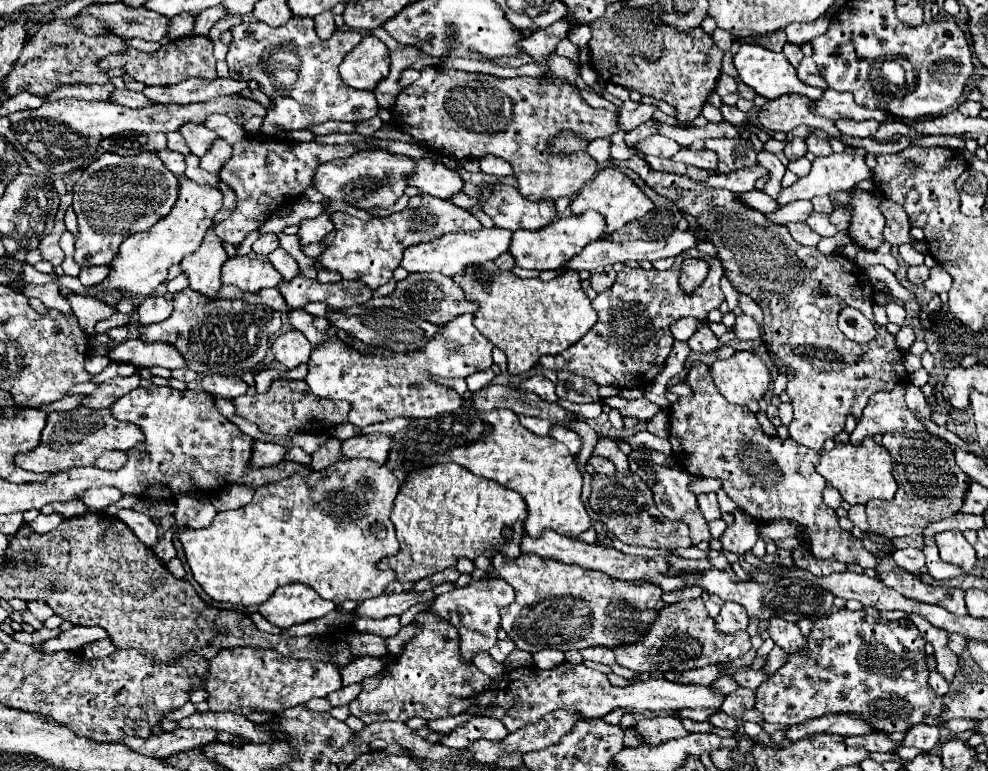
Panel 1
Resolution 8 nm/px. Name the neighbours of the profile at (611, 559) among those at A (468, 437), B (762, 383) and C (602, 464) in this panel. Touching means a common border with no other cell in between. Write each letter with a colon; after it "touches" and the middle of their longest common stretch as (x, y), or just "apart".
A: touches (553, 531)
B: apart
C: apart

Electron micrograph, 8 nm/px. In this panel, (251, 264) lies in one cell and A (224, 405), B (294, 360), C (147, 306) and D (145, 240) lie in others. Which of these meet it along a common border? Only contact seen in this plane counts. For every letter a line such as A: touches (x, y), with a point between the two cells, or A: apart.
A: apart
B: apart
C: apart
D: apart

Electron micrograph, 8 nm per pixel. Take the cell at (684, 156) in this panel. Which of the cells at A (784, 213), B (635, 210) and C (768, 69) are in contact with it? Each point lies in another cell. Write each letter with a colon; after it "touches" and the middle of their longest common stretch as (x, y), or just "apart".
A: apart
B: apart
C: apart

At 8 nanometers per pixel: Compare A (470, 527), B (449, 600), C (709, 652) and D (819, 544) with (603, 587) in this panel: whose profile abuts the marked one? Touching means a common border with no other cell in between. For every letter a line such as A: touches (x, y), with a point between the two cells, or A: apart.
A: touches (505, 558)
B: touches (511, 602)
C: touches (644, 633)
D: apart

